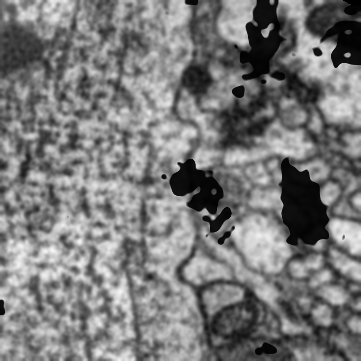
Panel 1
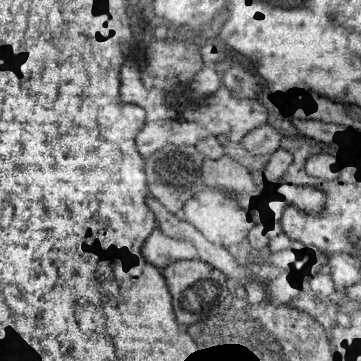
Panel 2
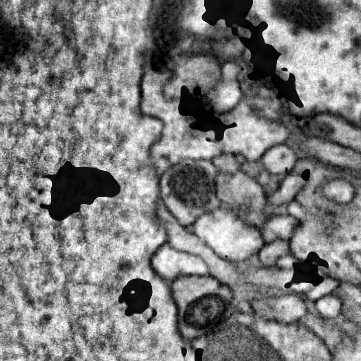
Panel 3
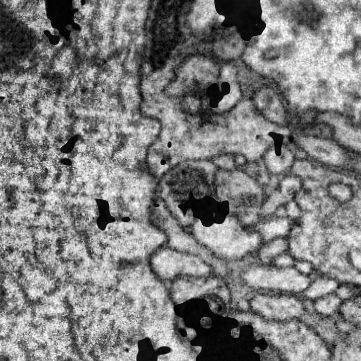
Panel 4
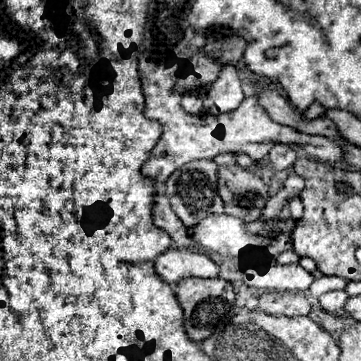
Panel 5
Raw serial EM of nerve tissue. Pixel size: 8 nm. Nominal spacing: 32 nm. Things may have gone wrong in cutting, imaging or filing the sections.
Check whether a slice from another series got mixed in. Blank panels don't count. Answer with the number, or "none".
none

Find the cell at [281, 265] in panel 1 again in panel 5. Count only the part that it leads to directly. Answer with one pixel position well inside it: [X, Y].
[222, 234]

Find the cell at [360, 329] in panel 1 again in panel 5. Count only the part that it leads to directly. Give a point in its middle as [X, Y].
[335, 302]

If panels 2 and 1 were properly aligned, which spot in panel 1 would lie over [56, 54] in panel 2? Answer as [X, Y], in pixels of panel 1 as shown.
[115, 65]

